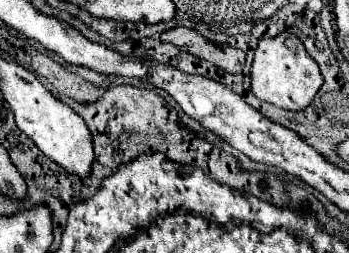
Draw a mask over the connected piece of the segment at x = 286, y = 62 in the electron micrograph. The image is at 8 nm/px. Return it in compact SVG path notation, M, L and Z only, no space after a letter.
M282 32L274 38L260 38L252 62L252 92L256 98L298 112L312 104L316 92L324 84L322 80L320 66L316 66L316 60L304 50L304 44L296 34Z

